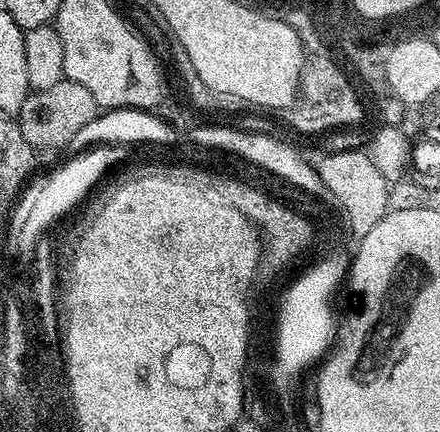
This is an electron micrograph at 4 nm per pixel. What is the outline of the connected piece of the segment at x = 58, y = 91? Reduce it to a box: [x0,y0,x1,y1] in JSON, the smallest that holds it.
[16,80,100,151]

